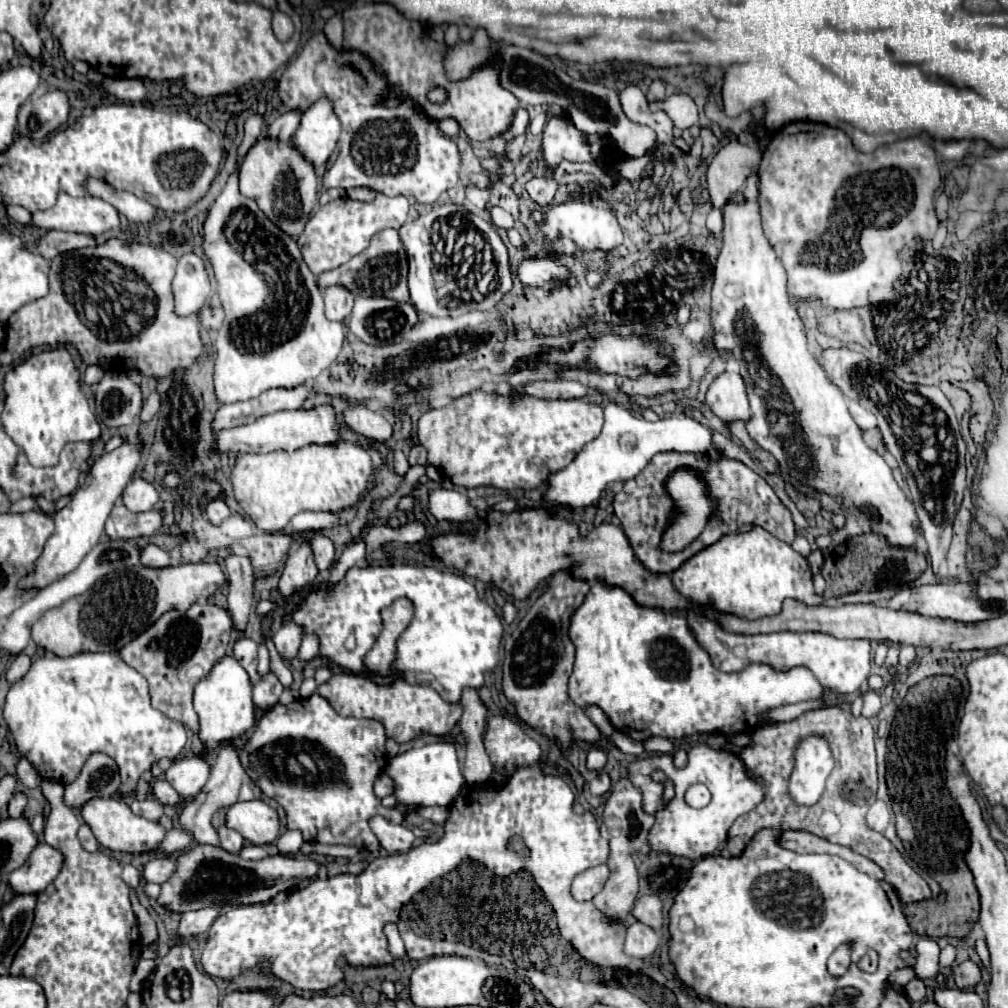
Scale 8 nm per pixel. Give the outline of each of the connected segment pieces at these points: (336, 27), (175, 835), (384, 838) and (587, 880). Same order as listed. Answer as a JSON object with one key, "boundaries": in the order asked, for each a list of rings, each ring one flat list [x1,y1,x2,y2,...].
{"boundaries":[[[337,14,337,16,329,18,323,32,325,32,325,36,327,36,327,42,329,42,335,50,339,50,339,48,341,48,341,42,343,42,343,22,341,22,341,16]],[[173,828,167,832,163,844,159,844,159,848,151,850,153,854,173,854,173,852,181,852,185,848,189,848,193,844,193,836,181,828]],[[383,816,371,818,371,830,379,838,379,844,389,854,407,854,415,842,415,834,401,824,391,824]],[[605,864,601,866,593,866,591,870,585,870,581,872,575,880,573,880,573,896,575,900,591,900,594,898,595,892,599,892,601,888,593,888,593,884,601,884,601,880,607,880,609,876,609,868]]]}

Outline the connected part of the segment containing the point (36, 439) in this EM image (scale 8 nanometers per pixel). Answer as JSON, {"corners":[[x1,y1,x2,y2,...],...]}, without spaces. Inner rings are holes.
{"corners":[[67,348,43,350,31,354,27,360,15,364,3,378,5,388,5,410,1,412,1,424,5,432,23,448,33,466,53,466,59,460,59,452,67,442,93,442,101,436,101,426,95,414,89,410,89,402,79,384,79,370,75,358]]}

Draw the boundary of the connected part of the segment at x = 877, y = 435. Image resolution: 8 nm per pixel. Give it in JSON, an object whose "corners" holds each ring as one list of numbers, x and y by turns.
{"corners":[[873,428,873,430,863,430,863,440,867,440,867,446,875,448,875,450,887,460,887,464,889,464,891,468,897,466,897,464,895,464,895,458,887,452,887,448,885,448,885,444,883,444,883,438,881,438,881,432,879,432,877,428]]}

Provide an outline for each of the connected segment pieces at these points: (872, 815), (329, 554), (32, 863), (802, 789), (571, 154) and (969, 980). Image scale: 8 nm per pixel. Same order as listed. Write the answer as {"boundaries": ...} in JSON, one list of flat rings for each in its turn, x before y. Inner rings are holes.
{"boundaries":[[[877,800,877,802,869,808,865,820,867,820,867,826,869,826,871,830,883,832,883,830,887,828,887,824,889,824,889,810,887,810,887,806,885,806,881,800]],[[317,532,311,538,311,546,313,546,313,552,315,552,315,564,317,564,317,568,321,572,325,572,331,566,331,560,333,560,333,554,335,554,335,546,333,546,331,538,327,538,321,532]],[[39,842,25,866,11,872,9,884,17,894,41,894,59,874,63,854,45,842]],[[821,736,801,740,795,752,795,770,791,774,789,792,797,804,811,806,825,792,825,780,833,770,833,754]],[[553,116,547,122,543,130,543,154,549,166,557,166,561,160,601,162,601,150,593,150,587,136,563,116]],[[965,960,953,966,953,978,959,990,971,990,975,984,981,982,981,968,975,962]]]}

